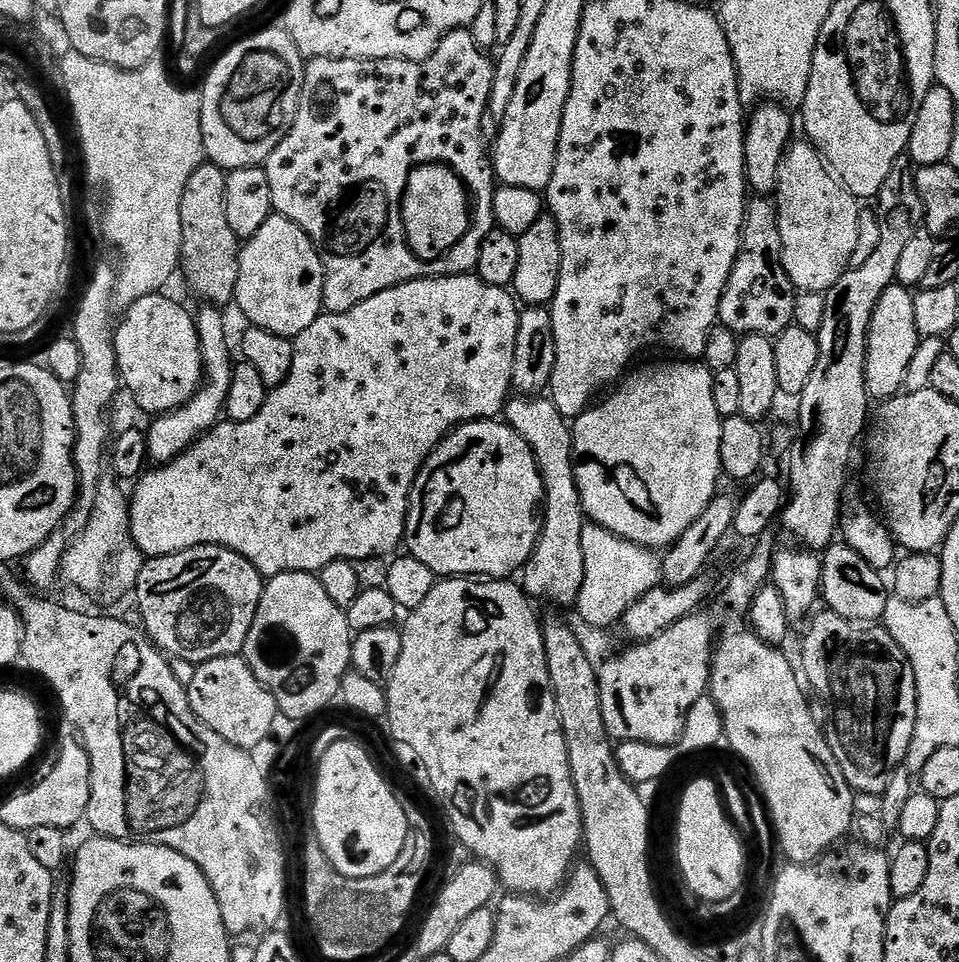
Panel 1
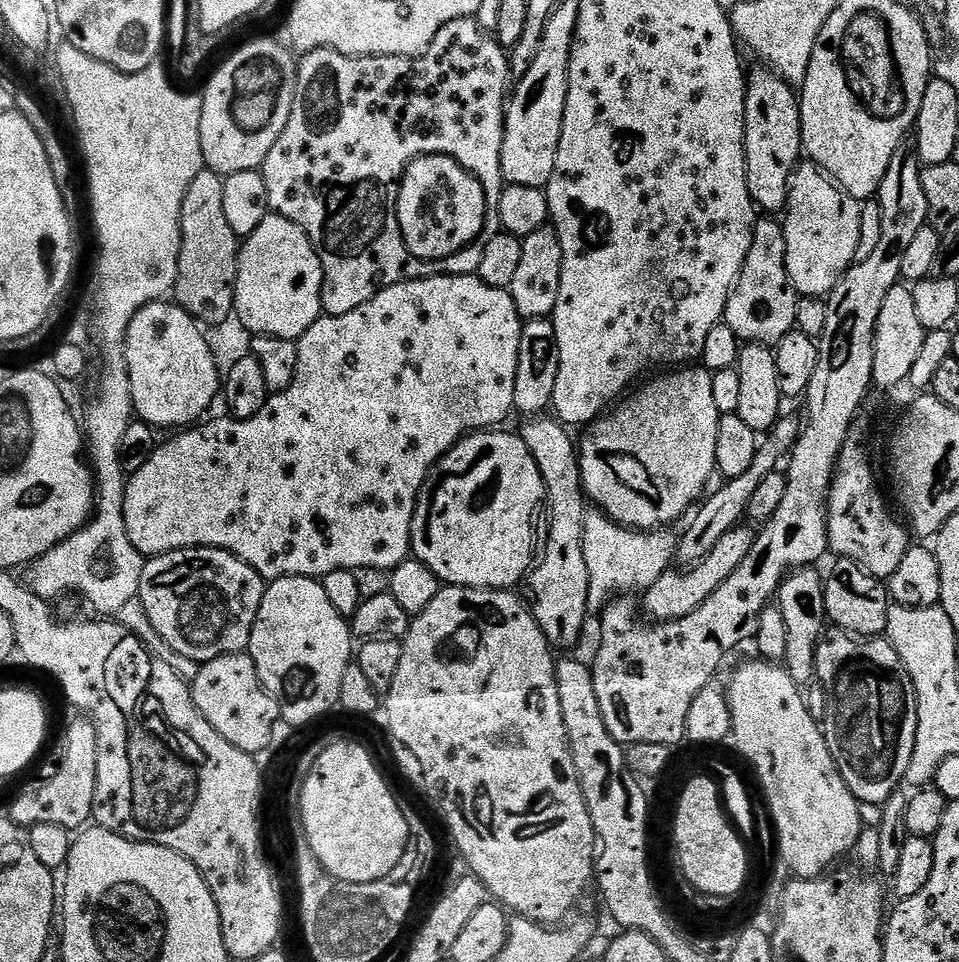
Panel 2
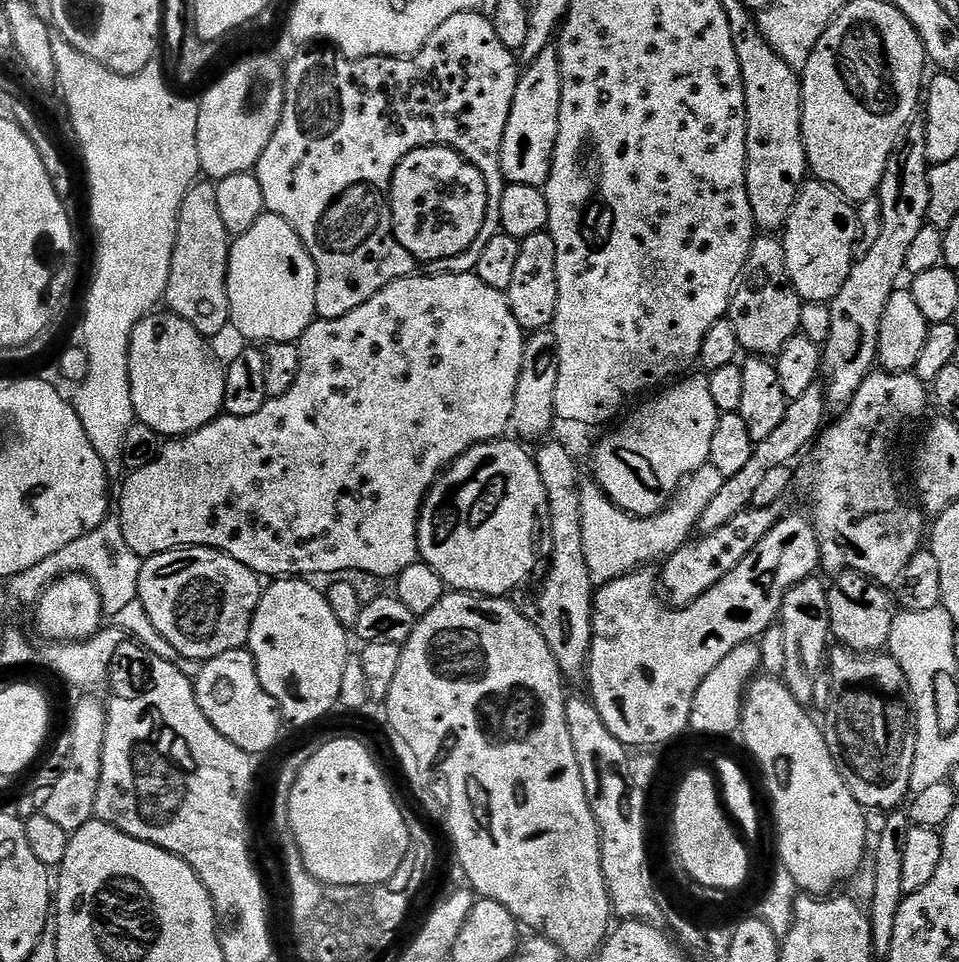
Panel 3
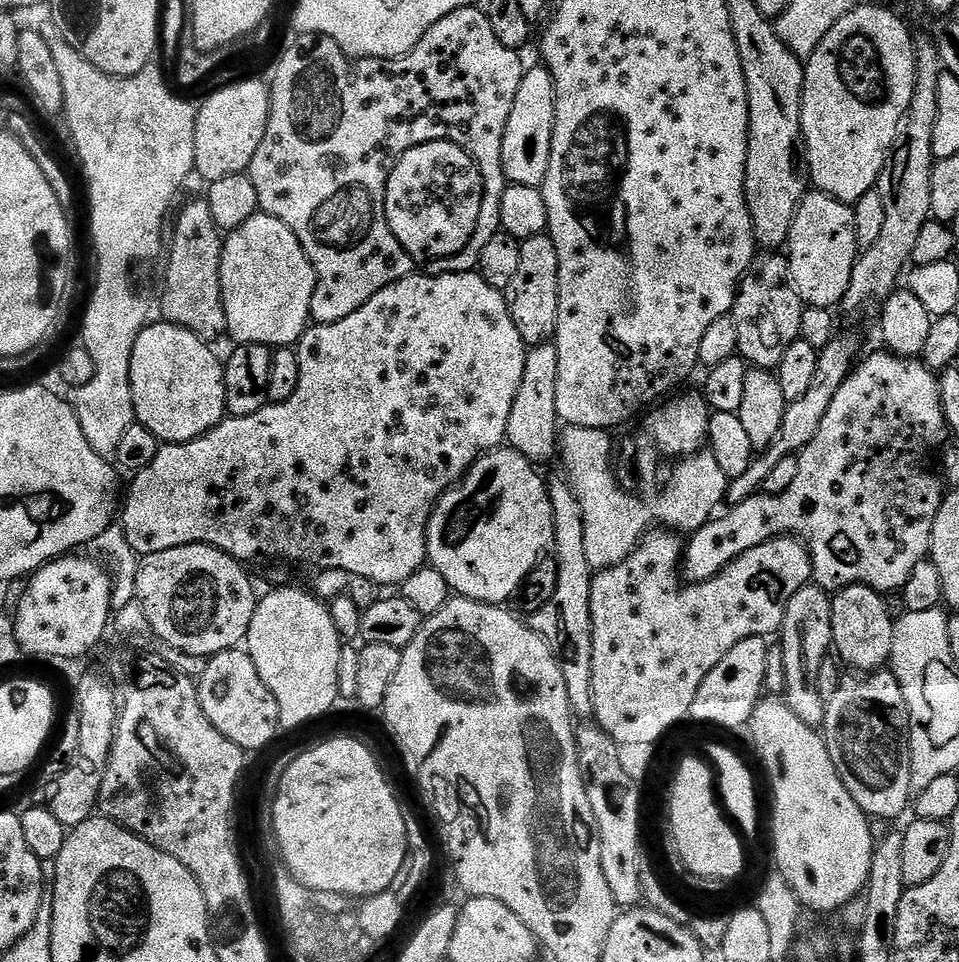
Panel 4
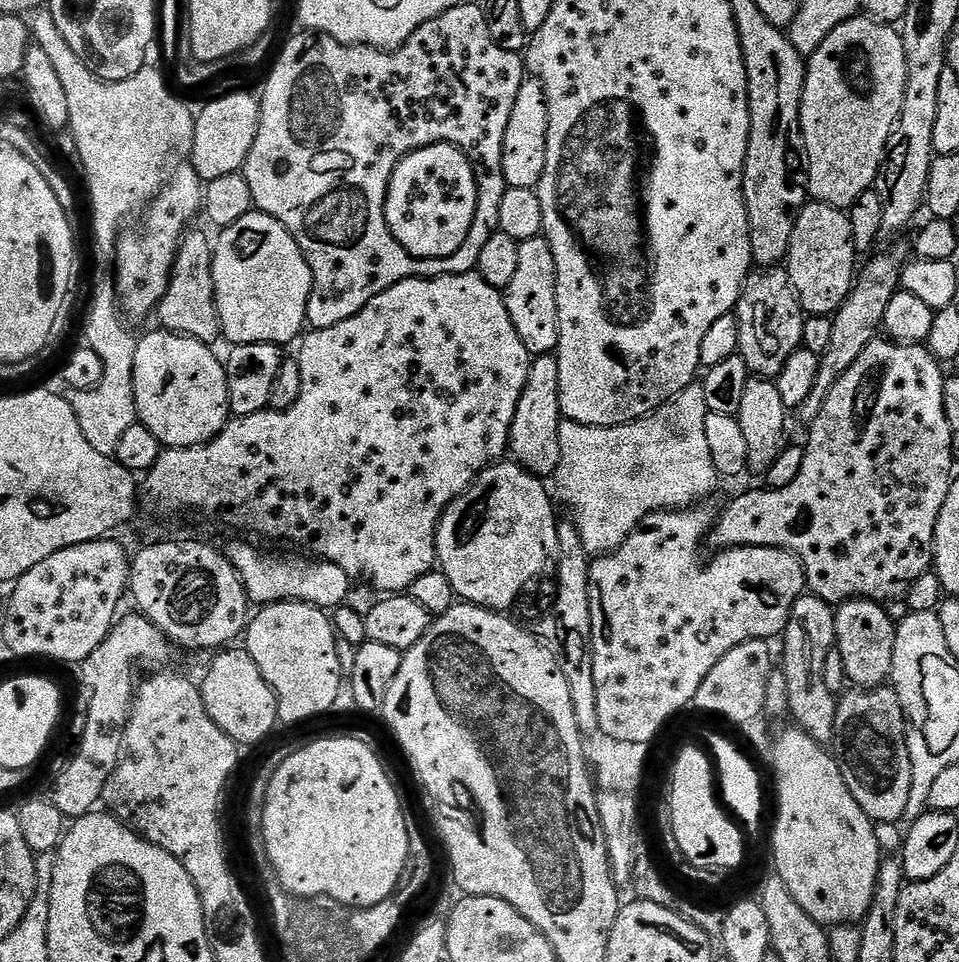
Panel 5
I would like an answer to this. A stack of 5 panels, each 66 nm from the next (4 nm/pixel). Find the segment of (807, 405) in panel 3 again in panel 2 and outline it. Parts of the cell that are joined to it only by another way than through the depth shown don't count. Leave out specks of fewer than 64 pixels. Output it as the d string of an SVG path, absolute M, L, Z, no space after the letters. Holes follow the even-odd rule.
M788 414L781 415L776 424L768 429L763 439L759 441L754 454L754 463L743 474L738 474L738 478L725 480L724 485L717 492L711 493L695 509L695 512L697 511L696 517L694 517L694 512L691 519L687 521L687 524L689 523L688 529L682 534L679 533L678 536L675 559L677 565L695 566L702 558L706 558L706 554L710 554L710 550L714 550L714 545L722 538L722 534L726 534L732 528L737 527L745 519L750 506L750 497L753 496L754 490L758 490L758 486L762 483L762 478L766 478L766 474L775 472L781 467L782 461L791 453L792 447L796 445L796 440L800 437L801 431L801 417L799 420L798 417L788 416Z

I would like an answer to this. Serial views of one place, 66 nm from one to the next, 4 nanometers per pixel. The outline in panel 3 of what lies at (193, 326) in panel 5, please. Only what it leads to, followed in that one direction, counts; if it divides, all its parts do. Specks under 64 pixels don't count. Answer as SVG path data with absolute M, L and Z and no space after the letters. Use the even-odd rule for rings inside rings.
M216 184L192 185L178 214L178 234L174 258L170 262L170 282L166 282L163 303L167 311L190 322L206 338L213 338L229 327L232 315L228 301L228 249L230 237L218 210Z

